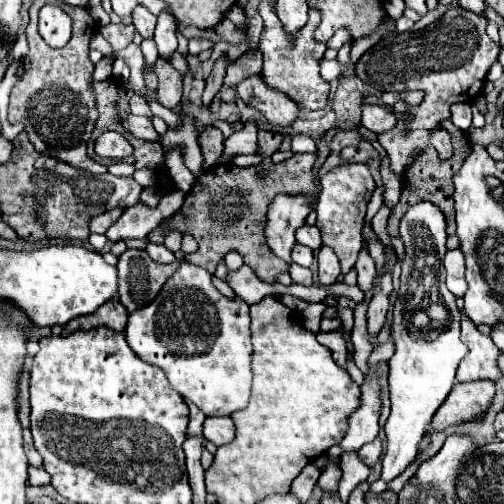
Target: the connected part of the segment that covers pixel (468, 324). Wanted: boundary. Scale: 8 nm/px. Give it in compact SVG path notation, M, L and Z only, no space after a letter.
M463 316L463 342L467 344L469 354L459 364L457 382L473 382L473 380L497 382L503 376L497 366L501 350L493 344L489 336L481 334L467 316Z

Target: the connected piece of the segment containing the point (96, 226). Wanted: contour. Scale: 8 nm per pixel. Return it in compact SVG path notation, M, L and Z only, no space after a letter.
M121 210L103 212L103 214L99 214L99 216L95 216L95 218L89 220L89 230L91 230L91 232L97 232L97 234L105 234L107 228L109 228L113 222L117 222L117 218L119 218L121 214L123 214Z

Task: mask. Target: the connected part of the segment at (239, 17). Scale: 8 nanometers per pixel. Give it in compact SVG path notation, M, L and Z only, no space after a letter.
M234 5L224 16L231 20L236 26L244 28L246 16L244 10L239 8L239 6Z

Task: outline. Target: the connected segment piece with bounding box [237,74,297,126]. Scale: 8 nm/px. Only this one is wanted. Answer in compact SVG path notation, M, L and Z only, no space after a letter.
M259 74L239 82L237 92L247 104L253 104L255 108L259 108L271 124L289 126L297 118L297 104L291 102L287 94L275 88L271 90L271 86L267 86Z

